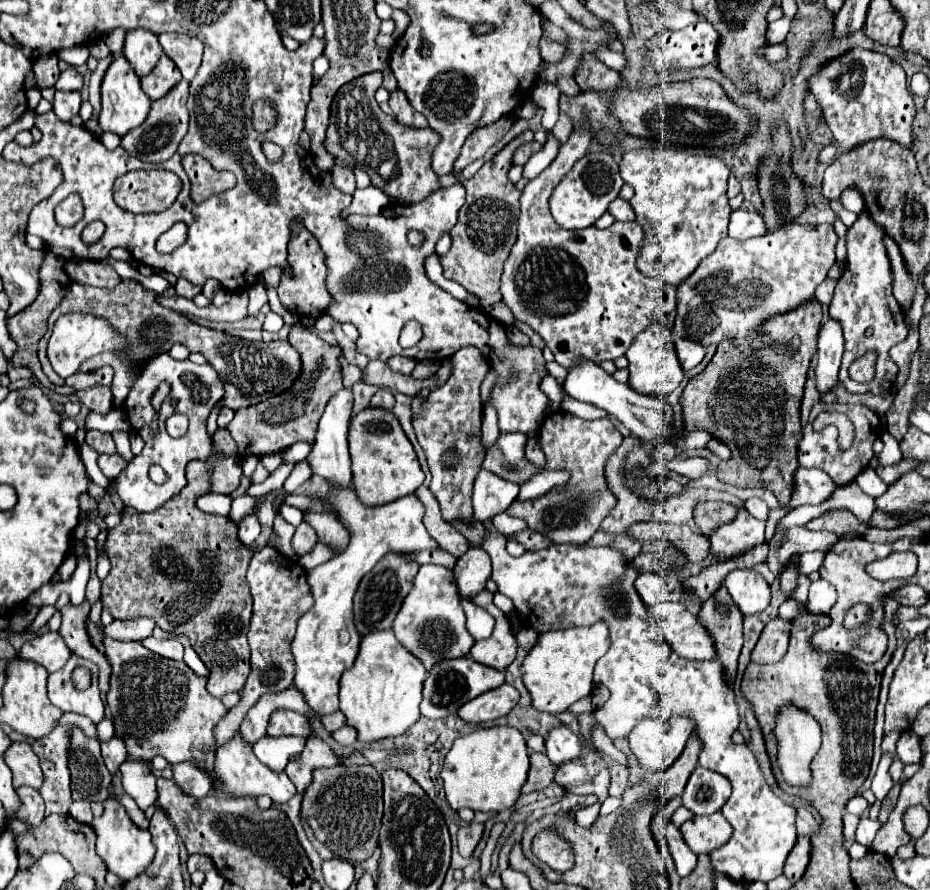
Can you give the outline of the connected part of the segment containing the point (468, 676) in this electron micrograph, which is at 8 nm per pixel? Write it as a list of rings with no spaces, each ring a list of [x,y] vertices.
[[[470,657],[442,661],[432,667],[428,679],[424,681],[420,713],[430,719],[438,719],[438,707],[458,707],[460,709],[466,701],[482,695],[482,691],[490,691],[494,687],[500,687],[502,683],[504,683],[504,671],[490,669],[482,663],[476,663]]]

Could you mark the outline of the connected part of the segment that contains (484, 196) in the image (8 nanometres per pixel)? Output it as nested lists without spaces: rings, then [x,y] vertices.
[[[524,131],[514,141],[510,141],[494,159],[486,161],[484,167],[472,179],[464,179],[462,185],[466,187],[466,203],[460,209],[458,223],[449,232],[452,239],[450,250],[446,255],[439,257],[443,275],[480,297],[482,311],[490,311],[488,307],[502,299],[498,289],[502,263],[506,261],[512,245],[516,243],[518,199],[522,195],[522,191],[516,189],[516,185],[506,177],[506,173],[512,167],[514,151],[532,139],[534,133]]]

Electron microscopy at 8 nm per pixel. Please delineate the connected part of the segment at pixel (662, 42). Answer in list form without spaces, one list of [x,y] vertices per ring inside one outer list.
[[[698,21],[680,31],[662,31],[648,41],[648,57],[654,65],[694,69],[716,61],[720,35],[708,21]]]

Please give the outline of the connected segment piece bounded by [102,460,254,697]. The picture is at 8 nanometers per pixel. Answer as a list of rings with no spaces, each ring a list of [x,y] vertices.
[[[213,461],[189,462],[186,466],[188,485],[164,507],[152,513],[138,513],[134,509],[122,511],[122,525],[110,529],[110,535],[104,543],[112,569],[102,581],[102,605],[110,611],[114,619],[150,617],[166,633],[186,635],[192,643],[192,649],[210,669],[208,693],[214,697],[222,697],[230,691],[240,691],[250,673],[250,647],[246,633],[250,627],[252,597],[246,583],[246,567],[254,555],[254,549],[248,545],[240,545],[238,525],[232,523],[228,517],[208,515],[196,507],[196,499],[210,488],[210,467],[213,465]]]

